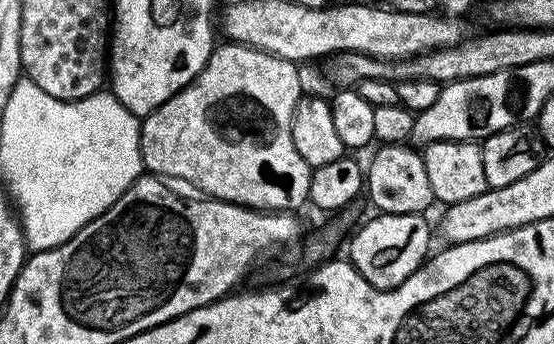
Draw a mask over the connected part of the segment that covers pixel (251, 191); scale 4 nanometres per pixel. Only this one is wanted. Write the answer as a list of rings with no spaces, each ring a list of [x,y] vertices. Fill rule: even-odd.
[[[225,42],[225,45],[214,47],[213,53],[209,56],[209,61],[203,66],[203,70],[199,70],[197,77],[187,85],[183,90],[179,90],[171,98],[167,98],[167,102],[163,102],[163,106],[156,108],[150,116],[144,117],[141,120],[141,163],[146,173],[152,174],[158,178],[170,178],[174,176],[177,180],[186,180],[193,188],[198,188],[198,193],[204,194],[206,197],[215,200],[226,200],[232,204],[241,204],[245,208],[255,208],[263,212],[288,212],[290,210],[297,210],[297,207],[302,203],[303,205],[309,199],[309,174],[310,167],[307,162],[303,162],[303,157],[299,154],[299,150],[295,150],[295,142],[291,142],[291,114],[295,114],[295,102],[301,95],[303,95],[303,88],[301,88],[301,76],[297,73],[298,65],[292,60],[284,60],[278,56],[273,55],[272,52],[260,52],[258,48],[249,48],[246,44],[234,44],[232,42]]]

